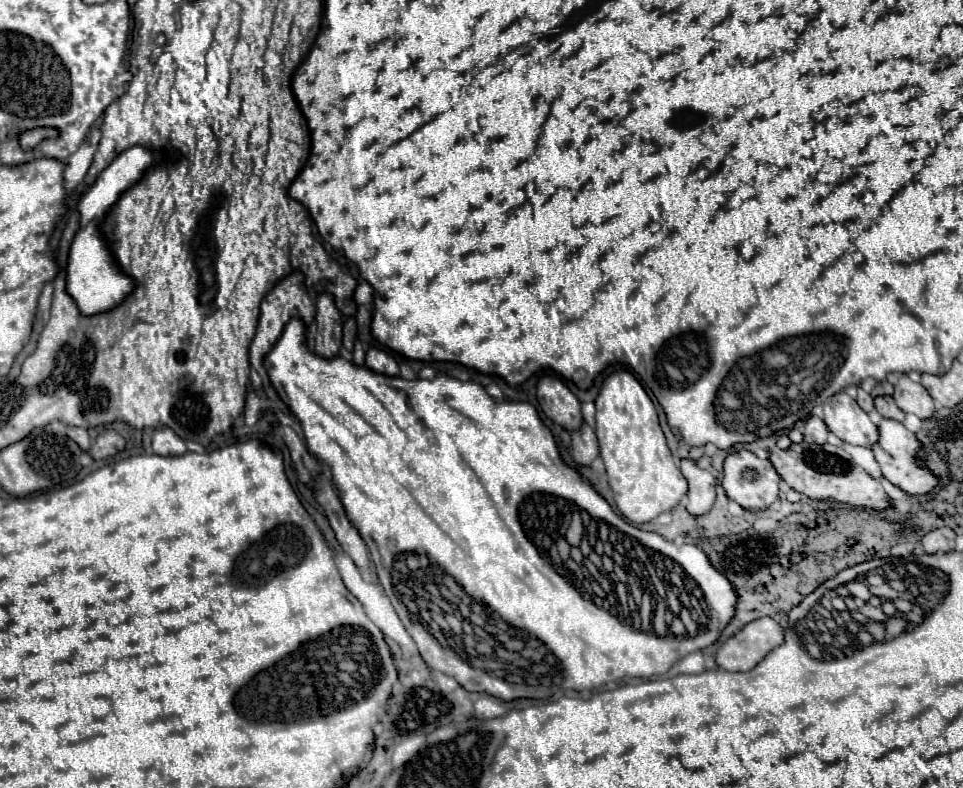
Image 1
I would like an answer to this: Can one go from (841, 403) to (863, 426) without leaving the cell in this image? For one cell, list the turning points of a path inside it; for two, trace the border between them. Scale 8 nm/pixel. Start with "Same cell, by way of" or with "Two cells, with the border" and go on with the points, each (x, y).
Same cell, by way of (851, 418)

